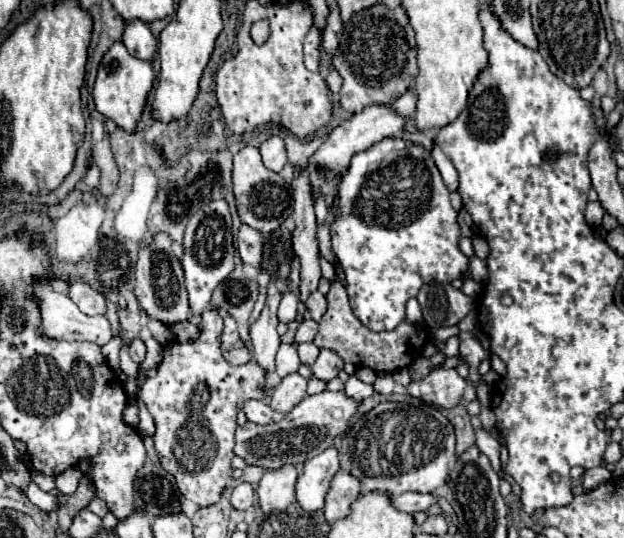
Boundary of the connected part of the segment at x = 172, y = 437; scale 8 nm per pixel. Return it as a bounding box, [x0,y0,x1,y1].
[140,307,266,507]

